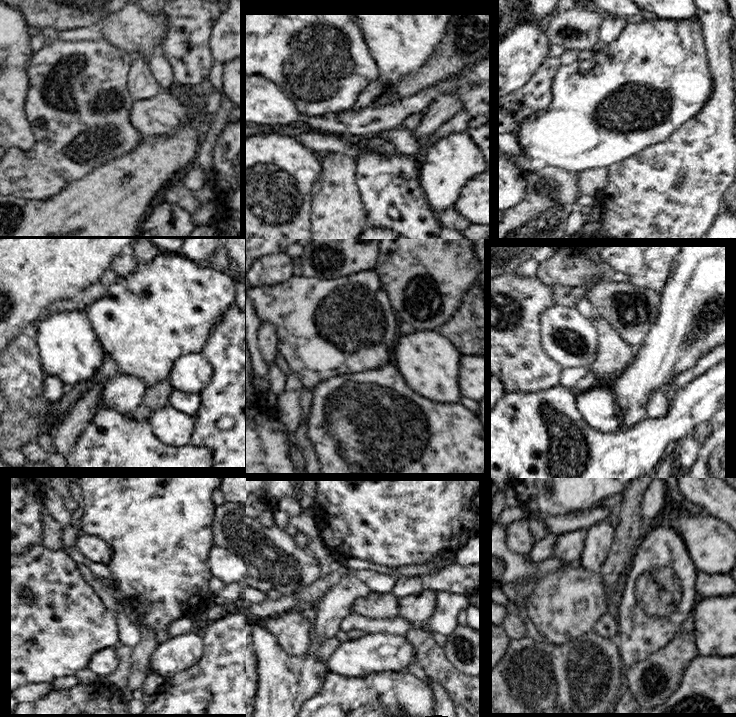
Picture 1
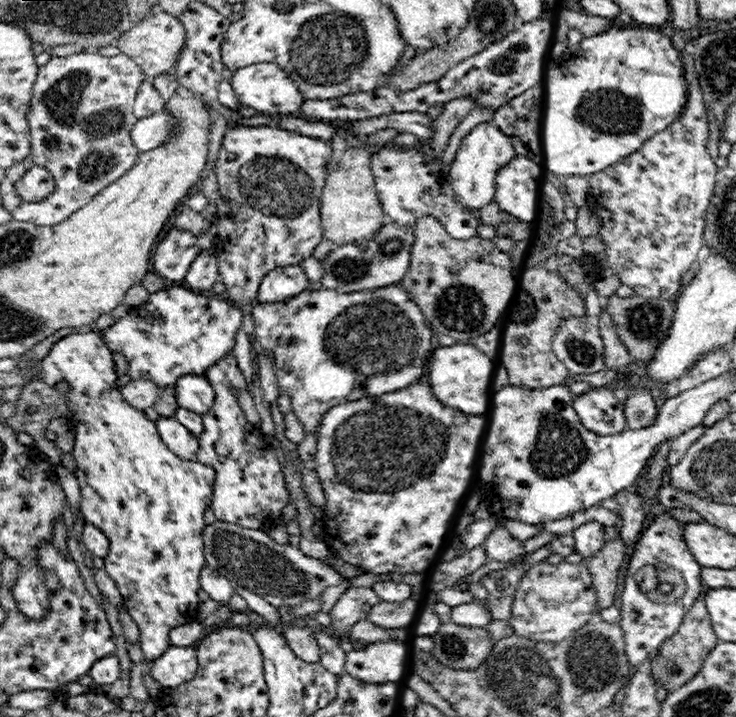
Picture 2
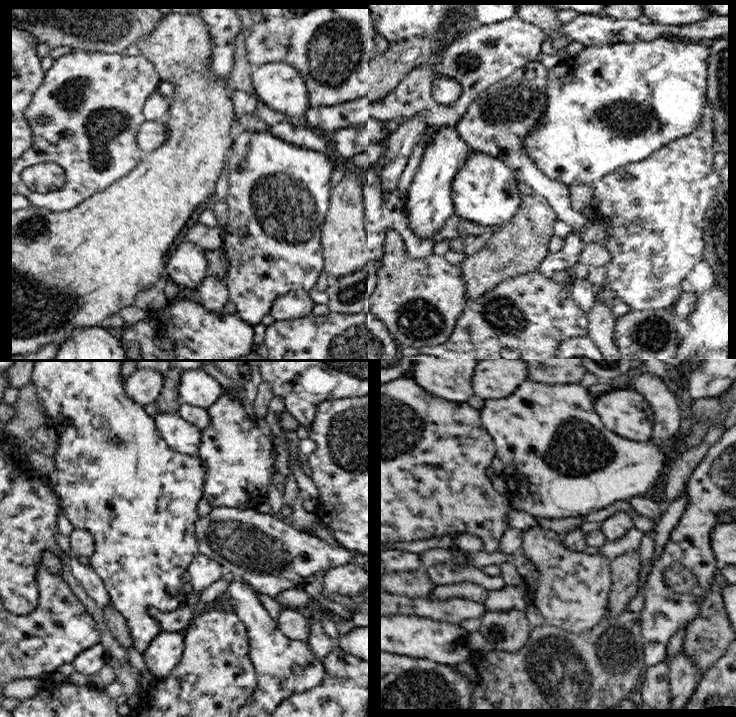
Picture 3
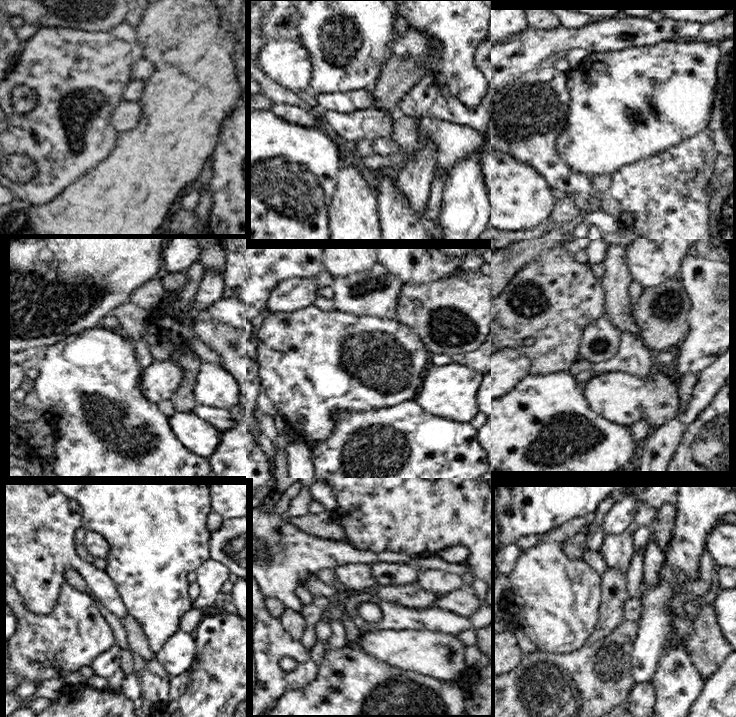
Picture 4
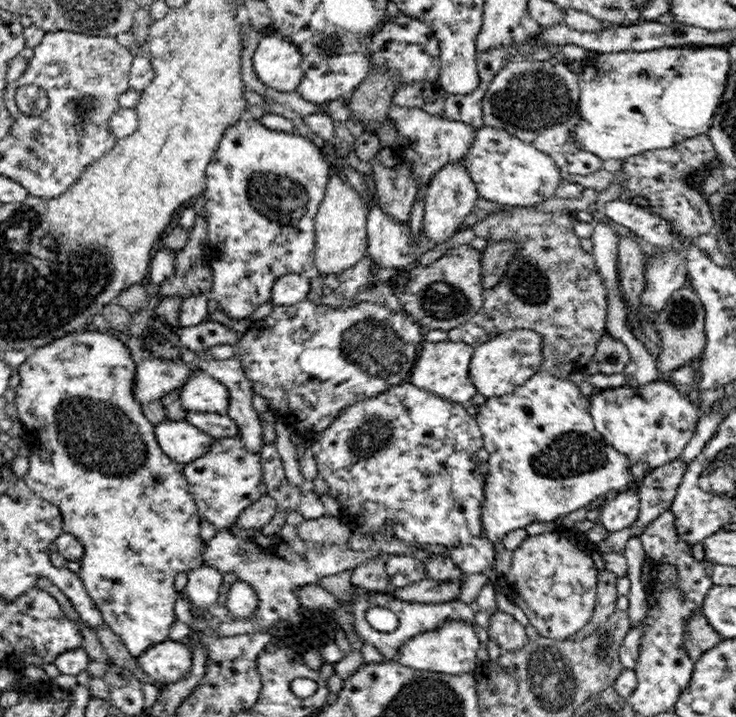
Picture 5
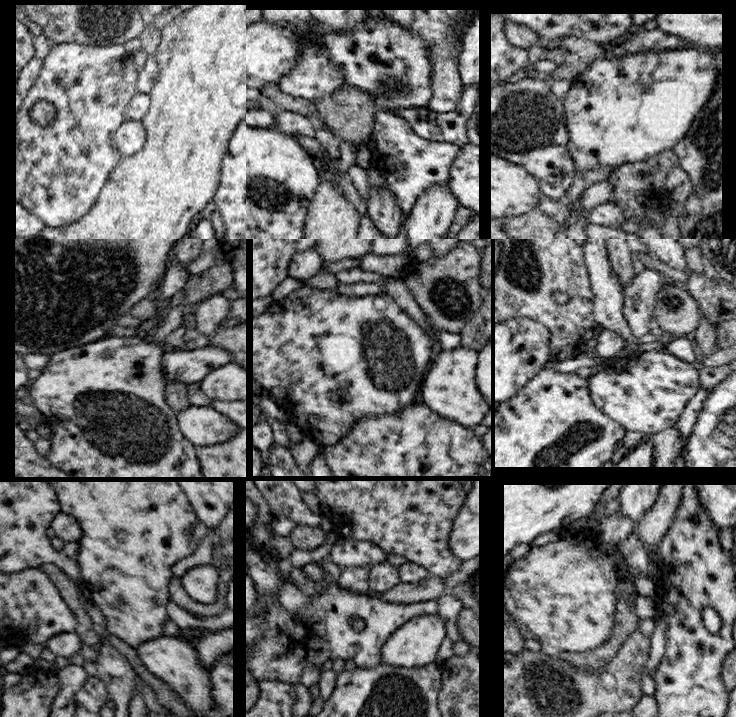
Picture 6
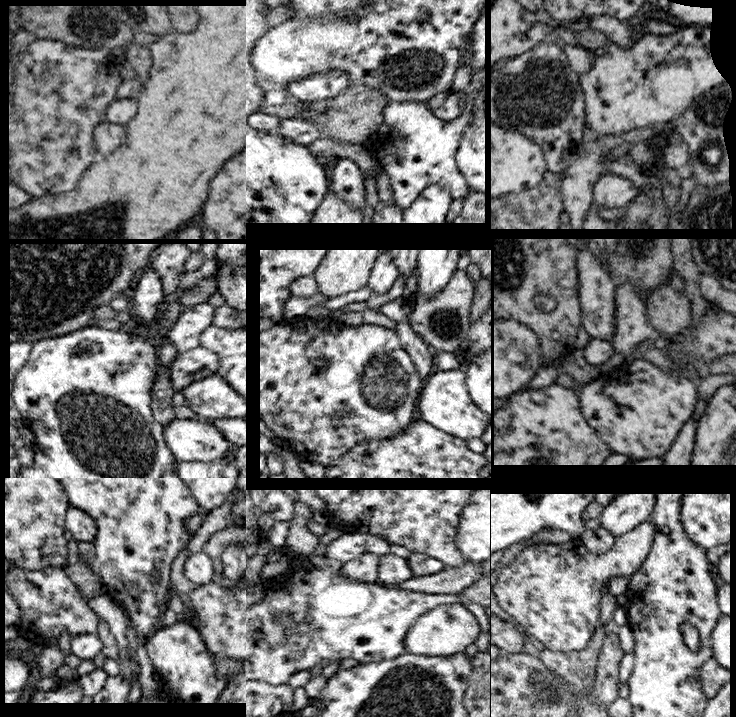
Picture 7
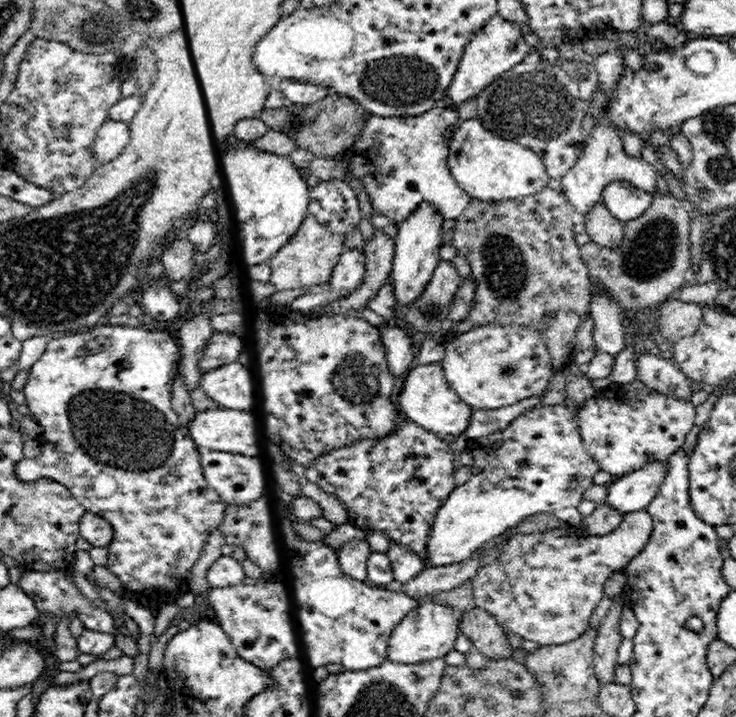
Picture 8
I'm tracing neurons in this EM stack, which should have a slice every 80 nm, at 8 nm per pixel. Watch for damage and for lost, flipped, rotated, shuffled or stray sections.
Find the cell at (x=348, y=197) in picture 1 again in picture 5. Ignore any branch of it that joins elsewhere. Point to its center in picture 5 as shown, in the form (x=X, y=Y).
(x=342, y=238)

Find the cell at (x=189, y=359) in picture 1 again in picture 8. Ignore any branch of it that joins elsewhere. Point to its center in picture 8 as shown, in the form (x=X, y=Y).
(x=236, y=389)

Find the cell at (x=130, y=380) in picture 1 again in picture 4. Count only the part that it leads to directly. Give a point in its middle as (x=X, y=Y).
(x=162, y=380)

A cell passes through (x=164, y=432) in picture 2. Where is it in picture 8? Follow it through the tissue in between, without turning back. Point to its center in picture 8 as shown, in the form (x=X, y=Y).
(x=240, y=432)

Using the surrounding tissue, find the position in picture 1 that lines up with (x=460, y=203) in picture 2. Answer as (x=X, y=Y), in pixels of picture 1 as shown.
(x=426, y=214)

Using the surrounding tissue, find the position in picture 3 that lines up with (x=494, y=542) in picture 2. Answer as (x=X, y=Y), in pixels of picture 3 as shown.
(x=524, y=532)

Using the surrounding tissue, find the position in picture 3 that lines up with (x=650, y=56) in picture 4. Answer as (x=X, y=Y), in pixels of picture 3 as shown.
(x=643, y=58)

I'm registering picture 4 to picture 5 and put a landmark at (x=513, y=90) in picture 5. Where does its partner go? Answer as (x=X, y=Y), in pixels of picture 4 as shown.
(x=509, y=101)

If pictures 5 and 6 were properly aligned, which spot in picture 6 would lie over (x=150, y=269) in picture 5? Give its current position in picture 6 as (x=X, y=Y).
(x=167, y=275)

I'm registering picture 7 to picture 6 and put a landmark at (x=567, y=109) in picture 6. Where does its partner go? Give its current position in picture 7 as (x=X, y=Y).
(x=579, y=79)

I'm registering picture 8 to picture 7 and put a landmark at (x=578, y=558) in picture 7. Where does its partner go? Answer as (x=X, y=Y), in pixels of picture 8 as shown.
(x=572, y=548)

